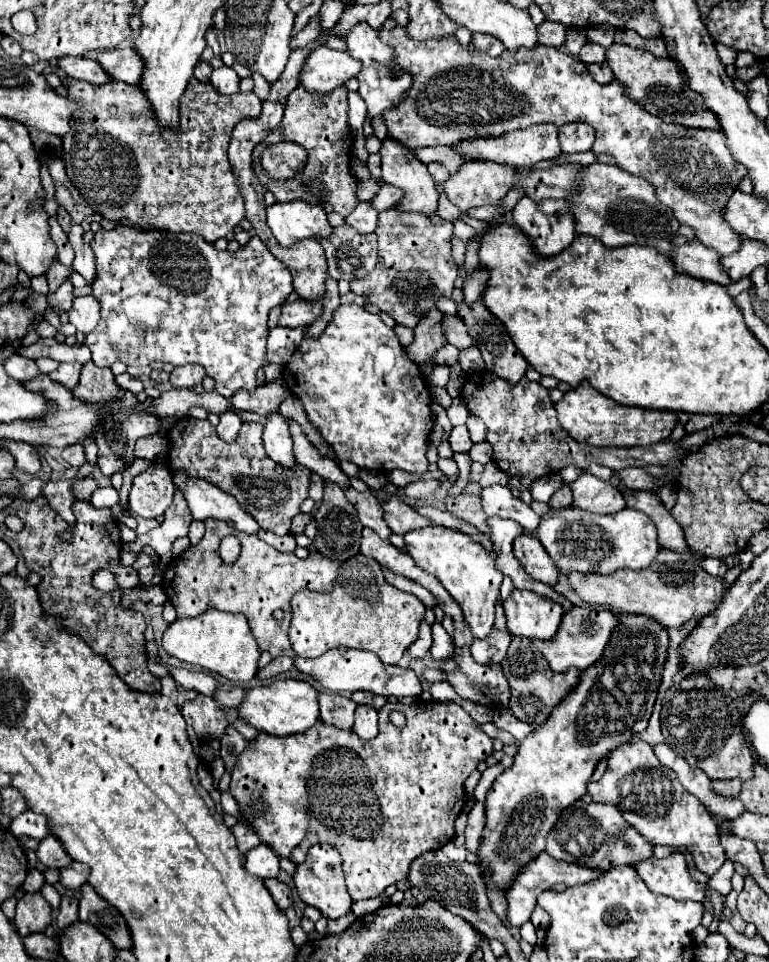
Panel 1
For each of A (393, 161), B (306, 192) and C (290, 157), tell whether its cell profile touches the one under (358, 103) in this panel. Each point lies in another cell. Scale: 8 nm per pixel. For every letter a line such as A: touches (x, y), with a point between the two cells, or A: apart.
A: apart
B: touches (347, 115)
C: apart

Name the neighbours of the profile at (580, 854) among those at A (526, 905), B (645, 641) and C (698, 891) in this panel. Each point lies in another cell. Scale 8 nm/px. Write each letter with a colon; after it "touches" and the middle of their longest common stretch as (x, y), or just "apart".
A: touches (572, 862)
B: touches (556, 821)
C: touches (643, 860)

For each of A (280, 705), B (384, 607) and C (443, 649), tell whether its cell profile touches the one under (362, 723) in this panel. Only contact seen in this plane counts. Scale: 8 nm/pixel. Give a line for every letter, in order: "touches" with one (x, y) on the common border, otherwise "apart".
A: apart
B: apart
C: apart

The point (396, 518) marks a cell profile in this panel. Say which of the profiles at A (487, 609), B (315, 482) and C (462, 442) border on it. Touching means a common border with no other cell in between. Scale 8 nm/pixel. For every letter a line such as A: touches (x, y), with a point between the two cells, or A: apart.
A: touches (417, 529)
B: apart
C: apart

